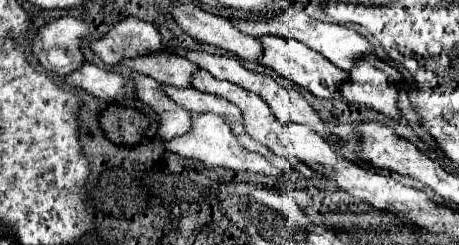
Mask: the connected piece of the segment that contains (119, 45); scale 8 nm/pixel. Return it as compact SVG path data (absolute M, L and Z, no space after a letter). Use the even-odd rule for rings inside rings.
M124 18L102 38L90 44L104 64L118 66L124 58L136 58L162 52L162 36L158 30L142 20Z

